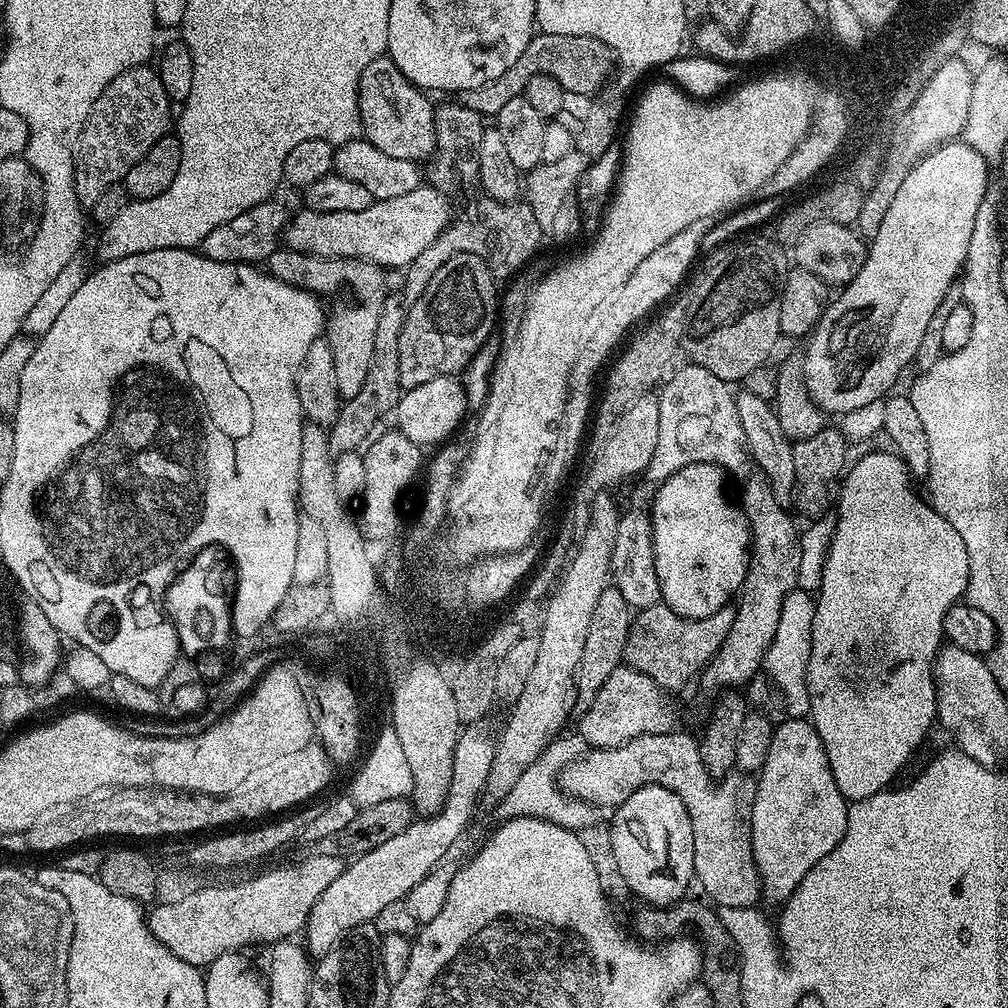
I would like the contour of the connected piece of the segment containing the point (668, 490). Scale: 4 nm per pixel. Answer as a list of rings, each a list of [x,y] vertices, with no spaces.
[[[688,464],[682,470],[670,474],[662,482],[650,501],[652,517],[652,549],[654,570],[658,574],[659,599],[674,614],[697,620],[706,618],[718,610],[729,607],[728,600],[743,589],[748,573],[750,555],[750,529],[743,511],[728,501],[724,493],[726,473],[719,464]]]

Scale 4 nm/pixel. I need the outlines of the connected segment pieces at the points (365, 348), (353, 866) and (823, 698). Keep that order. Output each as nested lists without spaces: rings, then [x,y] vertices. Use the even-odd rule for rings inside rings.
[[[287,246],[277,248],[274,254],[268,256],[266,268],[271,276],[290,286],[313,292],[321,298],[332,296],[332,308],[330,304],[330,311],[326,316],[326,339],[334,354],[334,375],[338,377],[341,397],[358,394],[358,390],[362,390],[362,382],[366,382],[366,373],[370,371],[370,354],[374,354],[374,329],[378,326],[378,314],[382,314],[382,302],[386,295],[385,269],[368,260],[347,260],[341,256],[311,256],[305,252],[295,252]]]
[[[485,718],[461,729],[455,744],[450,790],[447,791],[443,810],[438,815],[415,819],[398,836],[355,857],[319,895],[304,927],[304,946],[311,957],[324,956],[344,939],[346,933],[371,923],[385,906],[411,895],[418,882],[443,861],[441,859],[465,830],[479,794],[481,796],[487,787],[498,739],[489,722]]]
[[[887,451],[868,452],[853,468],[851,465],[843,473],[842,483],[838,488],[838,499],[834,504],[836,530],[832,536],[828,556],[825,558],[824,568],[821,570],[821,584],[814,596],[816,609],[812,619],[810,662],[802,678],[802,684],[808,687],[808,708],[812,711],[810,722],[815,726],[818,738],[822,738],[822,746],[826,750],[826,758],[834,774],[834,782],[838,782],[838,790],[849,802],[865,800],[885,791],[893,783],[891,780],[899,774],[900,767],[911,758],[912,751],[923,742],[928,727],[934,724],[936,684],[932,681],[932,665],[936,659],[936,653],[945,643],[944,621],[948,619],[948,612],[953,604],[959,604],[965,599],[970,578],[970,560],[966,555],[966,546],[962,542],[962,537],[958,535],[958,530],[954,530],[954,526],[950,526],[950,522],[946,522],[942,514],[935,512],[931,504],[921,497],[921,501],[916,497],[907,464],[895,451]]]

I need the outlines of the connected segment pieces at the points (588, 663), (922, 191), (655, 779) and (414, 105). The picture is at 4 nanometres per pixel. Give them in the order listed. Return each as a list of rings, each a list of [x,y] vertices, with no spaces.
[[[609,586],[598,594],[598,602],[594,605],[594,611],[590,618],[590,626],[586,633],[586,643],[582,650],[582,658],[578,658],[578,670],[576,671],[576,707],[577,713],[584,713],[594,702],[598,690],[614,674],[616,668],[621,667],[624,660],[624,647],[628,641],[628,630],[634,619],[626,598],[614,586]]]
[[[949,142],[942,144],[938,148],[932,149],[923,160],[919,160],[906,174],[902,186],[898,186],[898,195],[895,196],[894,202],[890,202],[890,211],[886,213],[886,219],[882,221],[882,227],[878,234],[870,238],[867,245],[867,256],[863,266],[858,270],[858,274],[846,287],[841,291],[840,297],[833,299],[828,307],[824,309],[822,318],[816,323],[816,328],[807,337],[808,349],[802,352],[804,361],[804,384],[808,387],[808,392],[814,398],[814,402],[825,413],[843,414],[850,410],[858,410],[858,406],[867,406],[875,400],[884,400],[885,397],[893,391],[896,379],[904,372],[904,367],[915,361],[918,344],[922,342],[922,334],[926,331],[926,326],[933,317],[934,312],[943,304],[944,300],[949,299],[948,290],[953,289],[966,262],[966,250],[970,247],[970,234],[974,234],[974,218],[978,215],[978,206],[982,204],[982,198],[988,193],[990,181],[988,181],[989,161],[986,161],[968,144],[963,142]]]
[[[673,730],[666,734],[639,736],[617,748],[593,748],[575,760],[567,761],[560,772],[558,787],[565,797],[575,798],[587,804],[593,804],[597,810],[615,810],[619,808],[634,790],[647,784],[662,786],[676,792],[690,814],[690,826],[694,826],[694,880],[705,892],[703,895],[717,909],[754,908],[761,903],[762,889],[760,871],[754,862],[752,849],[752,807],[756,797],[756,780],[751,775],[733,770],[726,776],[715,780],[706,770],[704,760],[700,757],[700,746],[695,735]]]
[[[388,55],[370,62],[370,66],[362,70],[362,78],[358,82],[358,110],[364,127],[363,139],[378,146],[382,154],[390,154],[390,158],[427,161],[436,151],[436,108],[427,98],[421,89],[405,78],[398,66],[394,66]]]

